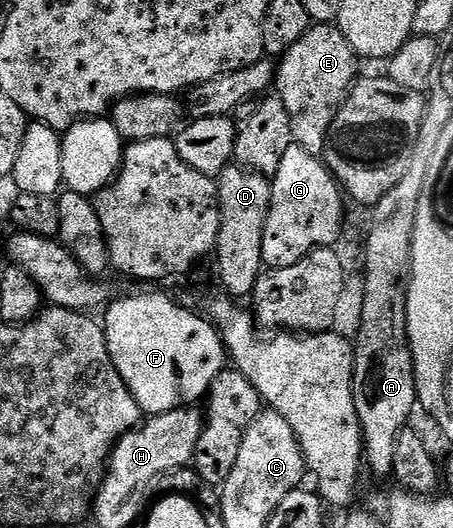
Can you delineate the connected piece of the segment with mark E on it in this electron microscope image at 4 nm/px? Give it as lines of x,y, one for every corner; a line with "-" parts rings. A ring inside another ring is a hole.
332,22
313,23
312,28
306,30
306,34
302,34
302,38
298,38
298,42
294,42
294,46
290,46
290,50
286,50
284,56
279,57
276,64
274,92
286,106
286,114
290,114
294,143
312,156
320,156
328,145
328,132
332,129
334,118
358,79
356,63
358,63
357,54
350,46
350,42
346,42
346,34
342,34
339,26

